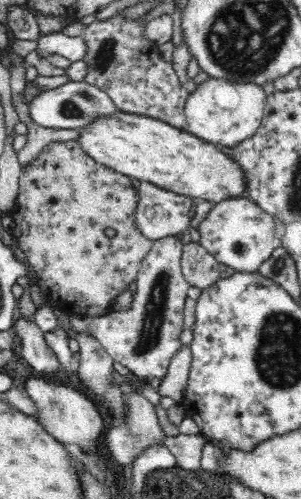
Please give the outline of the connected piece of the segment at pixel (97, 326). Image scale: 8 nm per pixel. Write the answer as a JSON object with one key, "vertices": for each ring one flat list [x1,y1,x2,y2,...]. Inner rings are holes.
{"vertices":[[176,235,152,241,152,248,144,257,140,272,138,272,135,280,136,292,132,296,132,306,126,308,126,310,108,312,106,315,97,317,70,316,69,325,65,328,68,339,87,332,106,349,106,352,113,359,113,363,120,362,132,374,144,379,146,382,154,377,162,378,166,374,174,354,180,350,180,347,183,347,179,336,184,327,184,302,190,285,181,269,182,246,182,241]]}

